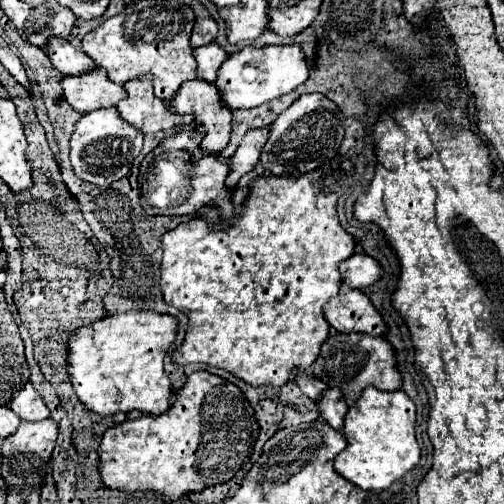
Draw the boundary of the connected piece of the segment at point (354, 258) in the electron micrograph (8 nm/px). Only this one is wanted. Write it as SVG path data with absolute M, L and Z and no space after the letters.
M365 253L351 255L339 265L339 269L341 269L345 285L353 289L365 289L373 285L375 281L379 281L383 275L383 267L379 265L379 261Z

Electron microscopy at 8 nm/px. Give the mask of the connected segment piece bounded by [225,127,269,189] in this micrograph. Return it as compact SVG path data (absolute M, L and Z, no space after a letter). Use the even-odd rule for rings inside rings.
M269 127L253 129L245 135L243 143L231 157L231 173L225 181L229 189L233 189L237 185L237 181L259 163L259 155L261 155L261 149L267 143L267 139L269 139Z

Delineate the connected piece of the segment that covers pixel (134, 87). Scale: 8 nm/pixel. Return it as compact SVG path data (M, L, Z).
M151 73L127 81L127 99L117 103L117 111L125 121L129 121L133 127L141 129L145 135L147 133L157 133L161 129L173 127L177 113L171 113L159 97L153 93L153 77Z

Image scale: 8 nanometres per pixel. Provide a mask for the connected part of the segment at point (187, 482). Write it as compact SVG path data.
M195 371L189 375L181 391L177 391L171 409L163 415L141 415L125 423L113 425L105 431L99 447L99 471L101 479L111 489L121 491L159 491L169 499L179 499L193 491L203 491L209 485L229 481L253 453L257 433L255 413L243 391L209 371Z

